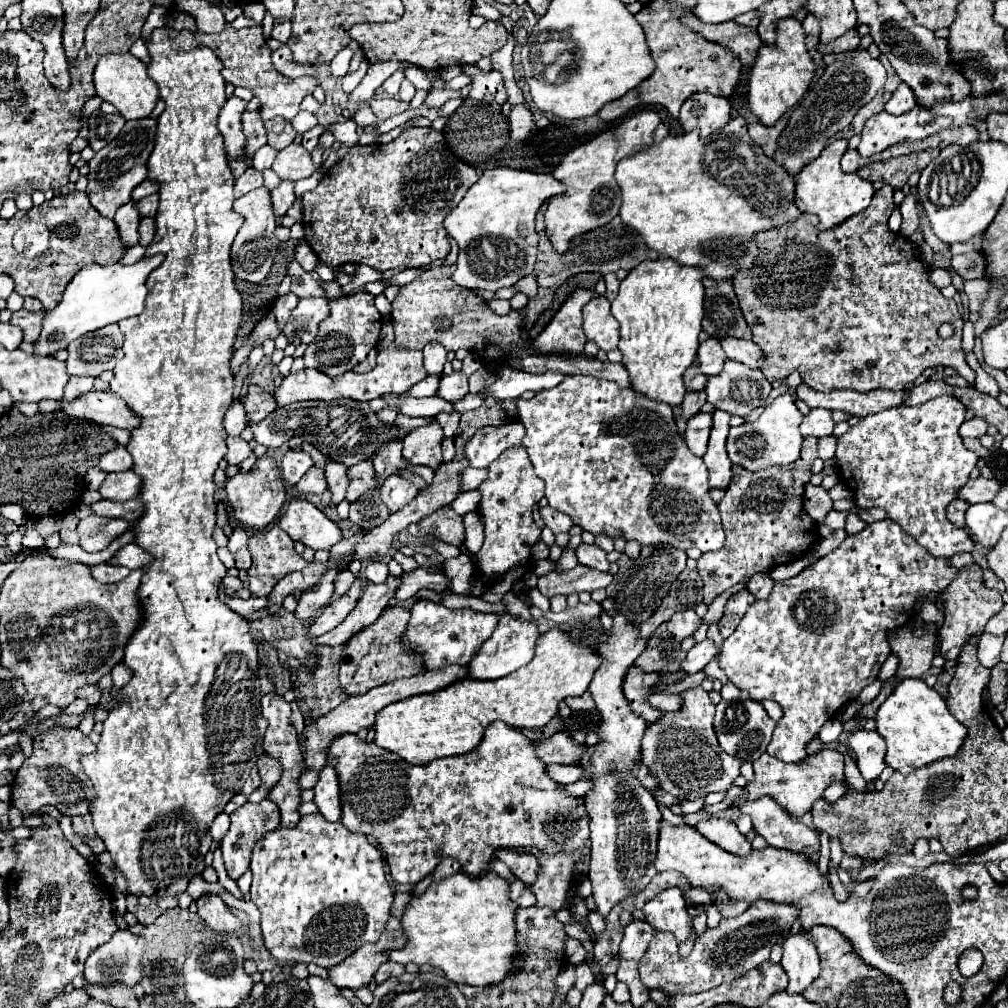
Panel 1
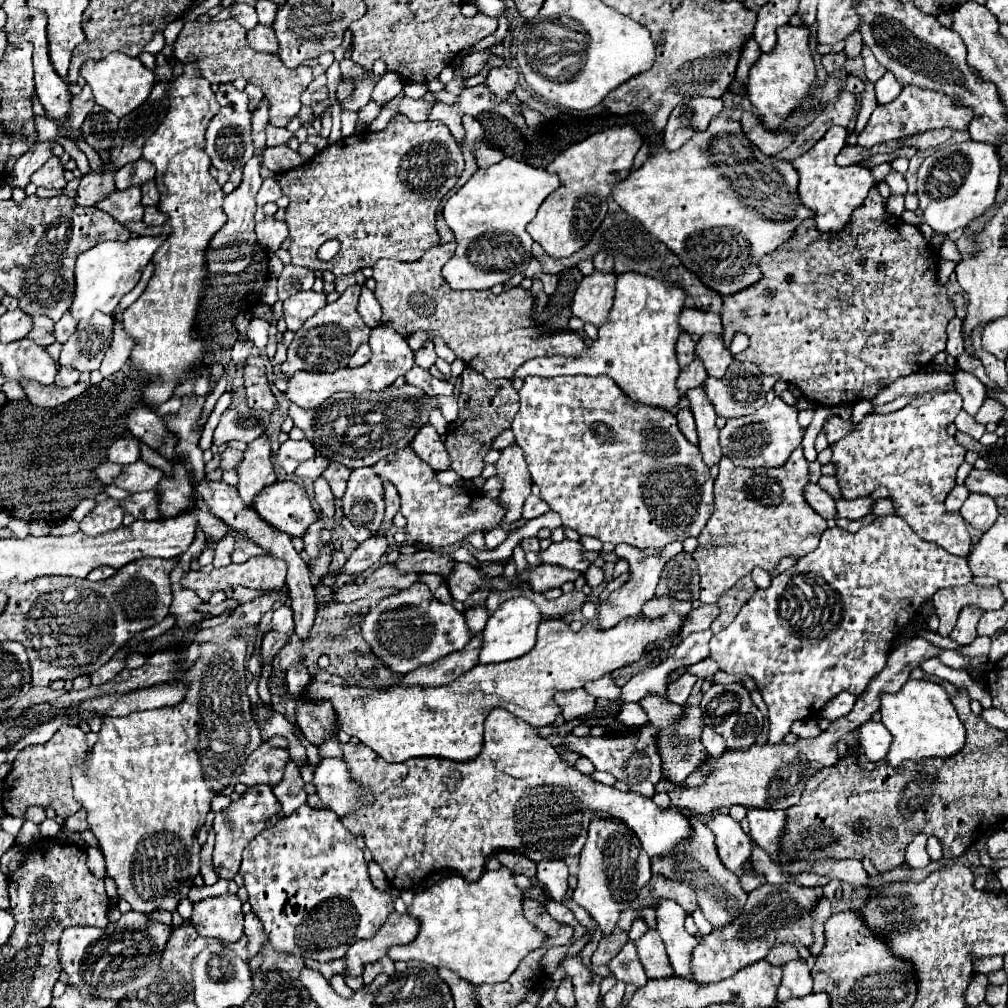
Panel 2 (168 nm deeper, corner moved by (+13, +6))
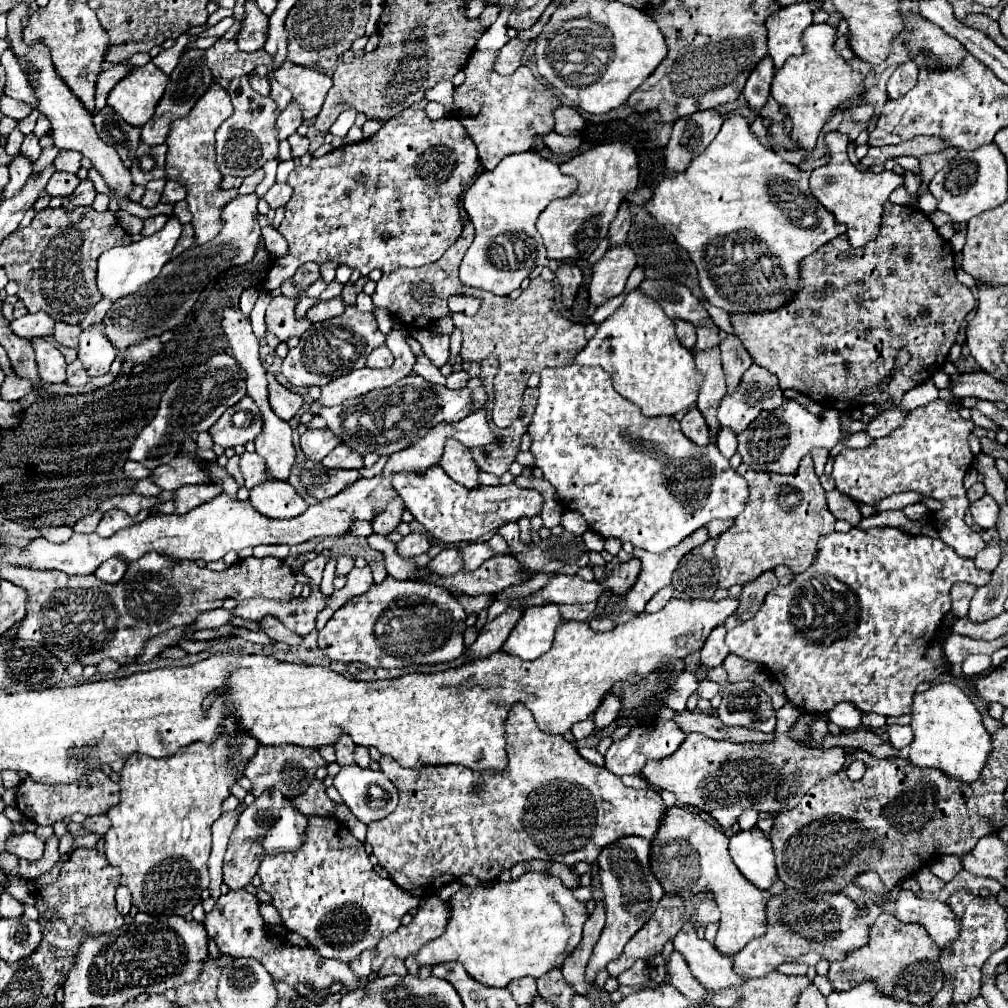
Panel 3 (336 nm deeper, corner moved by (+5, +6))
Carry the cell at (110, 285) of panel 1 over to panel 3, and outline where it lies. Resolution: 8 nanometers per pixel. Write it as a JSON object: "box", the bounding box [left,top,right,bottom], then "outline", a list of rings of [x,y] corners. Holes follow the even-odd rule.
{"box":[97,216,183,302],"outline":[[[171,216],[167,220],[167,224],[153,236],[141,238],[139,242],[133,242],[129,246],[119,246],[119,248],[111,248],[111,250],[103,252],[99,258],[99,268],[97,268],[97,286],[103,294],[103,298],[111,298],[115,302],[121,296],[137,292],[143,284],[147,284],[155,276],[159,276],[161,268],[171,260],[171,252],[181,236],[181,230],[183,230],[183,226],[179,224],[179,220],[175,216]]]}

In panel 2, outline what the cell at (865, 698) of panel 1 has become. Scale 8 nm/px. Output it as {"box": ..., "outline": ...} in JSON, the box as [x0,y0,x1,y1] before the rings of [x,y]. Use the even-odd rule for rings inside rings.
{"box":[821,692,855,720],"outline":[[[841,692],[833,700],[829,700],[829,704],[825,704],[825,708],[821,710],[821,716],[827,720],[837,720],[841,716],[847,716],[853,704],[855,704],[855,696],[851,696],[849,692]]]}

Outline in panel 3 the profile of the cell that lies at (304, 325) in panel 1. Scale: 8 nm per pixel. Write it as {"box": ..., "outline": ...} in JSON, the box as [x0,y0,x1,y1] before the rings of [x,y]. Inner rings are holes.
{"box":[307,296,345,322],"outline":[[[341,296],[337,298],[331,298],[331,300],[325,300],[325,302],[319,302],[317,306],[313,306],[309,312],[307,312],[307,318],[311,322],[323,322],[323,320],[329,320],[333,316],[339,316],[345,312],[345,304],[341,300]]]}

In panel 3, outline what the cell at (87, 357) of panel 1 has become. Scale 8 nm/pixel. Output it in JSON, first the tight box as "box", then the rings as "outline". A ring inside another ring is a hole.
{"box":[79,324,117,376],"outline":[[[93,324],[87,330],[83,330],[83,334],[79,336],[79,360],[83,362],[89,376],[107,374],[115,356],[117,356],[117,350],[113,348],[113,344],[109,344],[109,340],[105,340],[105,334],[101,332],[101,324]]]}

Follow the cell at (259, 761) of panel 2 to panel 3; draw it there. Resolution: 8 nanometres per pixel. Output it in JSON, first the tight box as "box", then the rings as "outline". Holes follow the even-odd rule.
{"box":[245,744,327,800],"outline":[[[281,744],[281,746],[259,746],[255,756],[247,762],[245,766],[245,776],[251,780],[251,794],[261,796],[263,790],[267,788],[277,788],[283,792],[285,798],[293,800],[299,794],[309,788],[309,784],[315,778],[315,770],[327,766],[319,750],[313,748],[303,748],[295,744]]]}

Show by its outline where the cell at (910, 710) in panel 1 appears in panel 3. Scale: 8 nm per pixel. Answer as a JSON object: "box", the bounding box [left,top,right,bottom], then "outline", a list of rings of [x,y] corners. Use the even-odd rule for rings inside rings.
{"box":[909,684,993,784],"outline":[[[933,684],[927,692],[913,698],[913,722],[915,740],[909,746],[909,760],[921,768],[939,768],[951,780],[971,784],[979,778],[985,762],[993,750],[991,734],[983,726],[983,716],[971,702],[971,698],[955,684]]]}

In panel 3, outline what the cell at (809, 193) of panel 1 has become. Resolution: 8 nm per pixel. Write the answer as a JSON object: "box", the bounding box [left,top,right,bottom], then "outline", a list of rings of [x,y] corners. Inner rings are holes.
{"box":[811,132,903,248],"outline":[[[839,132],[825,134],[825,142],[829,146],[831,160],[823,168],[815,168],[811,172],[811,192],[813,196],[835,216],[839,224],[847,224],[847,238],[853,248],[865,246],[879,234],[881,216],[883,216],[883,204],[889,200],[889,194],[903,184],[903,178],[895,172],[861,172],[857,170],[849,158],[847,158],[847,144],[849,138]]]}

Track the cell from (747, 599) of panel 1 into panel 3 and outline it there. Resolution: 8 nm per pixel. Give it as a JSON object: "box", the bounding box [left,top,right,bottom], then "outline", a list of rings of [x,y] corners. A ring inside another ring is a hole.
{"box":[725,570,779,630],"outline":[[[771,570],[761,574],[753,582],[747,582],[743,586],[743,592],[741,592],[741,604],[739,604],[737,612],[733,616],[729,616],[729,620],[725,620],[725,628],[731,630],[731,628],[739,626],[741,622],[749,620],[753,614],[757,614],[767,592],[773,590],[777,584],[779,584],[779,580],[775,578],[775,574]]]}

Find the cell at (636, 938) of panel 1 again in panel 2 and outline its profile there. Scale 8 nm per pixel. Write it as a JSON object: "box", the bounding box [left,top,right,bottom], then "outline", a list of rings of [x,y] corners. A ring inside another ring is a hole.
{"box":[635,928,673,978],"outline":[[[649,928],[639,940],[635,940],[635,946],[639,960],[647,972],[647,978],[669,978],[673,974],[663,940],[653,928]]]}

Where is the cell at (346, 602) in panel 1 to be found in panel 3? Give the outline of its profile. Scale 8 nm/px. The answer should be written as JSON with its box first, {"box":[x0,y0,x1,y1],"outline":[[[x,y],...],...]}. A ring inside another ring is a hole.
{"box":[397,534,431,558],"outline":[[[409,534],[397,544],[397,552],[401,552],[401,556],[409,556],[409,558],[425,554],[429,548],[431,548],[431,538],[427,538],[425,534]]]}

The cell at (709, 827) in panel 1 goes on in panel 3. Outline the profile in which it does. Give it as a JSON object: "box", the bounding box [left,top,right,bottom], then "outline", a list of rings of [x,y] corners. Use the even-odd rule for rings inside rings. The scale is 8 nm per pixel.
{"box":[729,826,777,890],"outline":[[[755,826],[731,838],[729,854],[739,872],[761,890],[769,890],[777,880],[771,840]]]}

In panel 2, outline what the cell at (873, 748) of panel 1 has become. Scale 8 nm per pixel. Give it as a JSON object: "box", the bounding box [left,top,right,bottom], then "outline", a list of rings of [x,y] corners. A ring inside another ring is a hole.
{"box":[857,722,891,762],"outline":[[[865,722],[863,726],[859,726],[857,734],[859,734],[859,746],[869,762],[879,762],[885,758],[891,736],[881,722]]]}

